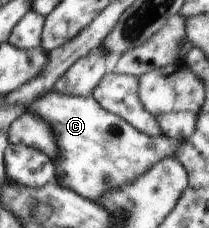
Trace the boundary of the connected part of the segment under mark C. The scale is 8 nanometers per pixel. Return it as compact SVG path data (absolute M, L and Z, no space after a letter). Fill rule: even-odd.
M55 88L47 92L47 96L39 96L29 104L27 114L39 116L39 120L49 124L55 134L55 144L61 152L57 154L59 158L55 156L56 180L61 180L63 186L87 200L103 200L103 194L111 188L121 188L159 160L175 157L180 144L164 135L151 138L139 132L123 118L101 108L93 96L71 96L57 92Z

